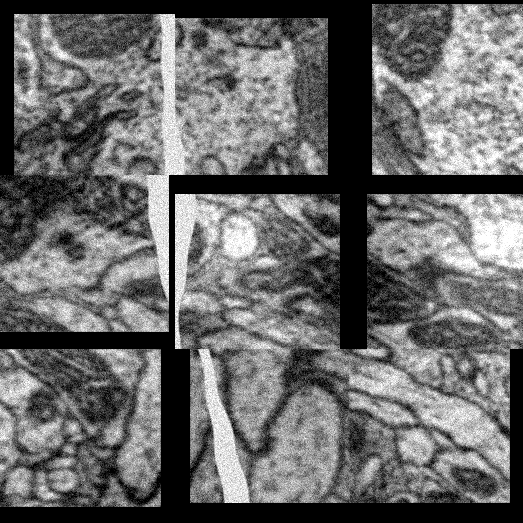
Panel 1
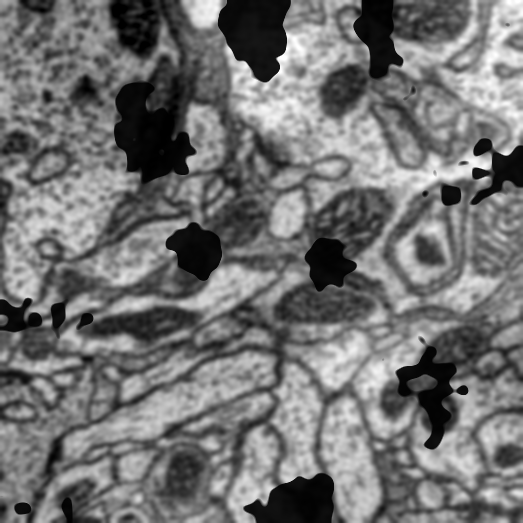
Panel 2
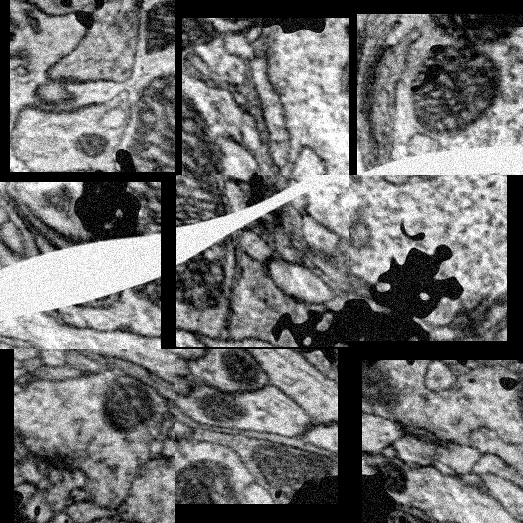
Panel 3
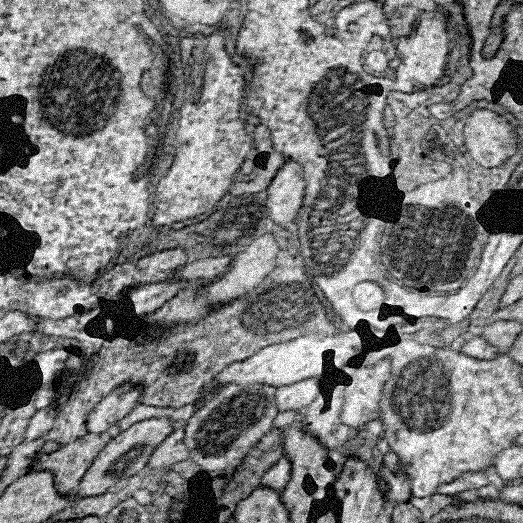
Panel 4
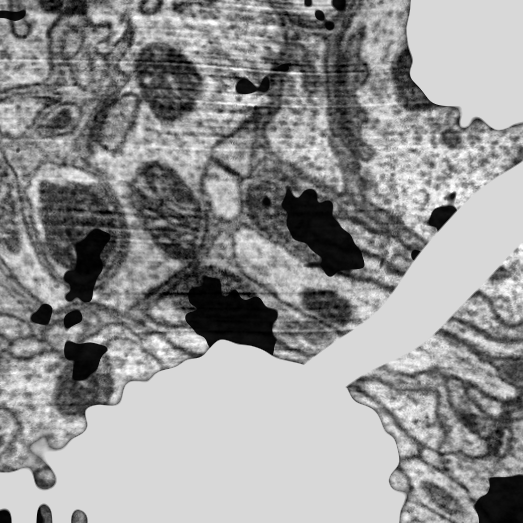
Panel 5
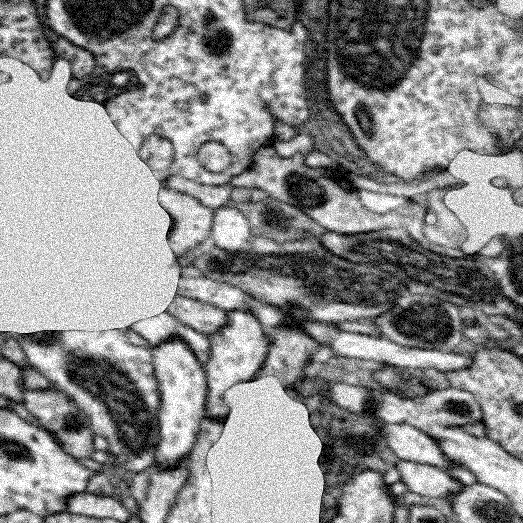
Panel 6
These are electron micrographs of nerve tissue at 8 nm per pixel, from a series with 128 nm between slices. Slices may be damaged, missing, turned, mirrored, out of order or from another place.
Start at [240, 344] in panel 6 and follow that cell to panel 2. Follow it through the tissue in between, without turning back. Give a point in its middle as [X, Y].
[299, 409]

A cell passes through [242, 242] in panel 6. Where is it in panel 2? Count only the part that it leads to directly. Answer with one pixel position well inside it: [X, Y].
[290, 212]

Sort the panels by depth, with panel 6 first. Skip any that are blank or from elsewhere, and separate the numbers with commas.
6, 1, 2, 5, 4, 3

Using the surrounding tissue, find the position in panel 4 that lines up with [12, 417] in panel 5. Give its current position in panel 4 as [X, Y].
[495, 433]

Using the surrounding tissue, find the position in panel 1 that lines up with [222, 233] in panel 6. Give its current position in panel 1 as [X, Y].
[227, 250]

